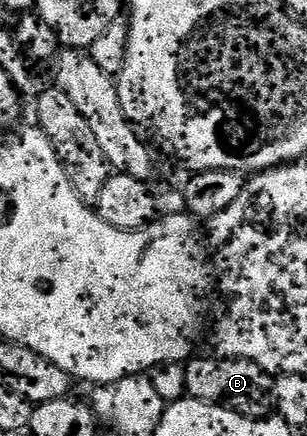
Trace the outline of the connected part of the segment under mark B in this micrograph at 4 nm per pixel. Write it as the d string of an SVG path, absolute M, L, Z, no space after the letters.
M192 357L185 364L185 385L190 398L229 409L250 419L265 419L275 411L275 379L253 361Z

